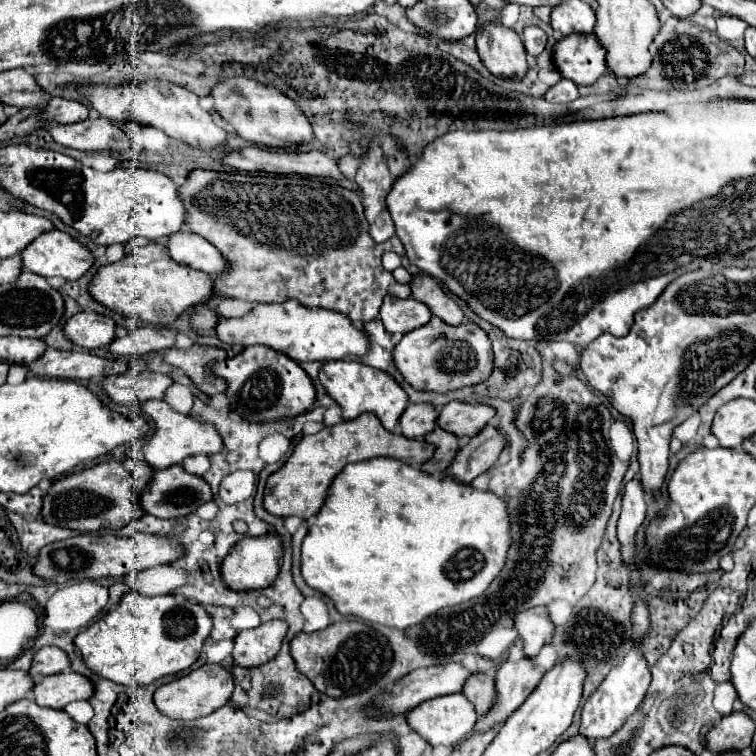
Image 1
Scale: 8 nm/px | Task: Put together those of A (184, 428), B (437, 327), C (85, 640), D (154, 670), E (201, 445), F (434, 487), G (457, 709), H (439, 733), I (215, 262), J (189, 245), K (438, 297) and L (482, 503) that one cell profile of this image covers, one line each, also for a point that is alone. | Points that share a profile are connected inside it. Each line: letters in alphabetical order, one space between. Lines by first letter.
A E
B
C D
F L
G H
I J
K

